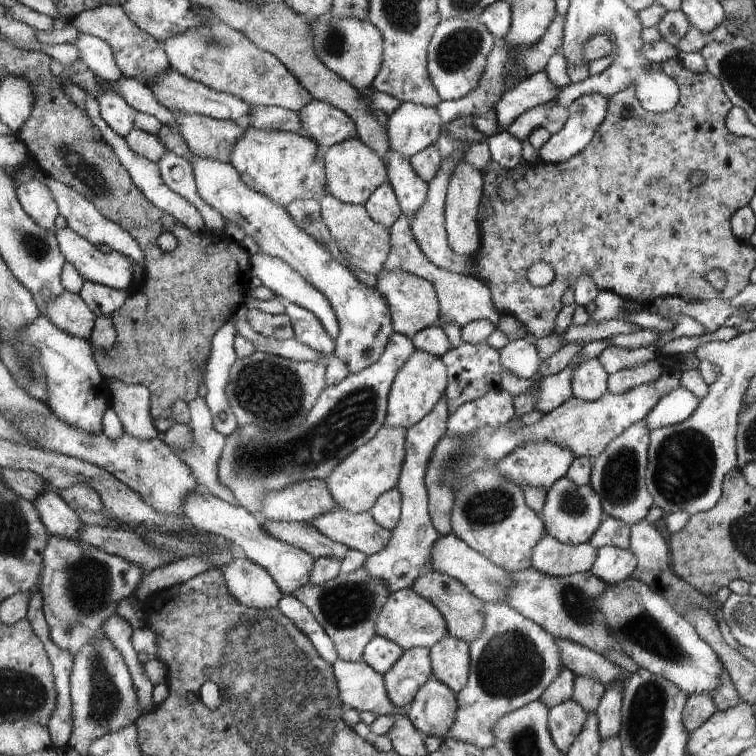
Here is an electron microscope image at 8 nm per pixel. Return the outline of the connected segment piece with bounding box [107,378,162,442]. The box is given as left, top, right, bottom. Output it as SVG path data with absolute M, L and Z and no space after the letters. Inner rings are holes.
M109 378L109 390L113 410L124 426L124 432L140 440L155 440L162 436L153 424L151 414L151 390L143 385L129 385Z

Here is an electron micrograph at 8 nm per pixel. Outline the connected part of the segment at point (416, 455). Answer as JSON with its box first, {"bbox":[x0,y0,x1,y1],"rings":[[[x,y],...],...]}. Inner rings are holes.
{"bbox":[363,395,450,593],"rings":[[[445,395],[427,417],[408,429],[407,456],[400,481],[396,486],[401,490],[404,498],[400,525],[393,530],[393,538],[389,540],[389,546],[385,546],[385,550],[381,550],[379,554],[373,554],[371,558],[366,558],[363,563],[365,570],[369,570],[369,574],[385,580],[391,593],[412,588],[417,578],[422,575],[426,565],[429,564],[433,545],[440,537],[439,532],[433,526],[431,514],[429,514],[429,493],[425,480],[433,450],[436,450],[447,432],[450,415],[449,402]]]}

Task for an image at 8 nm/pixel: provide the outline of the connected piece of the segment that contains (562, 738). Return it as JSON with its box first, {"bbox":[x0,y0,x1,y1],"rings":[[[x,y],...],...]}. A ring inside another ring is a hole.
{"bbox":[549,699,589,755],"rings":[[[575,699],[551,709],[549,730],[553,742],[564,755],[568,755],[571,752],[571,746],[577,744],[575,740],[581,738],[587,718],[589,718],[589,714]]]}

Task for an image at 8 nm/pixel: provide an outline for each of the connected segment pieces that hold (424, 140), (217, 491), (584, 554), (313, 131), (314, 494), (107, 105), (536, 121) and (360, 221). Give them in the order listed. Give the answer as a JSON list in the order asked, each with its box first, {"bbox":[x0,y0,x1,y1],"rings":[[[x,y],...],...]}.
[{"bbox":[386,102,444,158],"rings":[[[409,102],[391,114],[386,127],[392,149],[410,158],[435,144],[444,126],[437,106]]]},{"bbox":[172,397,239,507],"rings":[[[199,397],[196,401],[188,402],[187,407],[190,414],[188,421],[189,428],[193,430],[195,444],[193,444],[191,450],[175,450],[175,448],[172,448],[173,452],[191,468],[193,476],[197,478],[197,482],[209,488],[210,494],[239,507],[239,502],[237,502],[235,494],[233,494],[225,484],[221,484],[221,482],[219,482],[219,476],[217,476],[219,460],[221,460],[221,454],[223,454],[227,437],[215,430],[215,420],[213,420],[213,414],[211,414],[211,408],[209,408],[206,398]]]},{"bbox":[533,534,597,578],"rings":[[[547,534],[533,550],[533,567],[543,574],[565,578],[592,570],[597,549],[591,543],[568,545]]]},{"bbox":[299,99,357,149],"rings":[[[313,99],[299,112],[303,134],[316,141],[323,149],[335,146],[349,138],[357,138],[357,123],[333,104]]]},{"bbox":[261,480,339,522],"rings":[[[308,480],[297,482],[288,489],[269,492],[261,517],[269,520],[313,522],[317,516],[339,510],[327,482],[324,480]]]},{"bbox":[99,90,136,136],"rings":[[[107,90],[99,98],[99,106],[103,118],[107,124],[119,134],[119,136],[129,136],[129,133],[136,128],[135,126],[135,108],[117,92]]]},{"bbox":[509,105,569,142],"rings":[[[541,105],[523,112],[509,127],[509,132],[526,142],[537,128],[547,128],[552,135],[559,134],[569,122],[569,109],[562,106]]]},{"bbox":[321,193,392,275],"rings":[[[331,193],[321,200],[322,217],[333,238],[337,240],[345,260],[369,274],[379,275],[385,269],[385,262],[392,253],[392,234],[388,227],[378,223],[365,206],[343,202]]]}]

